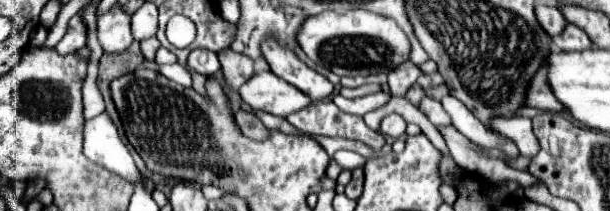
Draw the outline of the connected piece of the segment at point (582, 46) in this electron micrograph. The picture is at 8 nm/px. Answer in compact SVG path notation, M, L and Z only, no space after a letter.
M567 25L565 31L553 39L553 45L559 51L587 51L587 49L593 49L593 43L589 41L587 33L583 29L577 29L575 25Z

